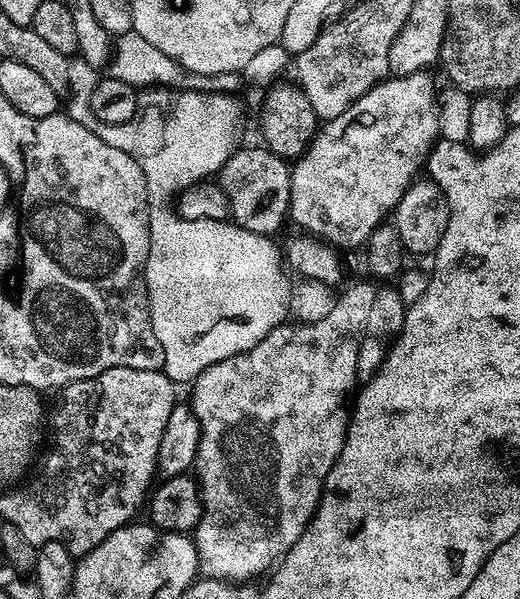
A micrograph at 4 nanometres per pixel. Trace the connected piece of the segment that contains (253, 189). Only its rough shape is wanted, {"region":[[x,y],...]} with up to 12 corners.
{"region":[[237,147],[218,169],[231,223],[275,237],[289,219],[290,164]]}

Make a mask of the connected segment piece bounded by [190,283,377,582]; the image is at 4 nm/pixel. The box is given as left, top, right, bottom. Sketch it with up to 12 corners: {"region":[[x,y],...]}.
{"region":[[375,283],[191,381],[201,577],[298,542]]}

